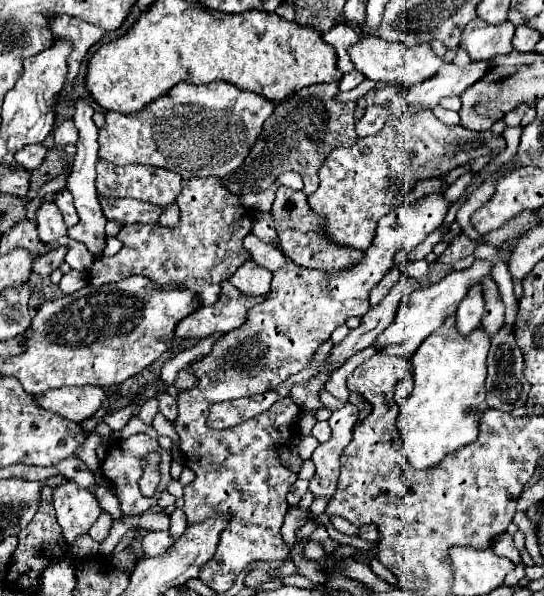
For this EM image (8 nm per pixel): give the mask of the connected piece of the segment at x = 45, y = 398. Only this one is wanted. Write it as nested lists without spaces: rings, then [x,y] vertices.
[[[83,386],[47,390],[41,396],[33,396],[33,400],[43,410],[49,410],[73,422],[83,422],[97,412],[105,396],[107,392],[103,392],[99,386]]]

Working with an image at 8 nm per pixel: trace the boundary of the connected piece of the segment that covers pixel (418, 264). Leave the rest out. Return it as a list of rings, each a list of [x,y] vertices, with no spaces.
[[[405,260],[401,268],[401,272],[413,276],[415,280],[423,280],[423,276],[427,276],[427,270],[429,270],[427,260]]]

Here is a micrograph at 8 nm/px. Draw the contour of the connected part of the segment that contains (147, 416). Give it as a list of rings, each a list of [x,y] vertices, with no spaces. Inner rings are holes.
[[[149,398],[147,402],[141,404],[141,410],[139,410],[139,418],[145,422],[145,424],[151,424],[151,420],[155,418],[155,414],[159,412],[157,408],[157,400],[155,398]]]

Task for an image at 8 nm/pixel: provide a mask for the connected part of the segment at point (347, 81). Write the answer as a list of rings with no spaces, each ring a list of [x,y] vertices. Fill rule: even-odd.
[[[357,70],[347,72],[347,74],[345,74],[345,78],[339,82],[339,90],[351,90],[351,88],[359,86],[363,80],[365,80],[365,76],[363,76],[363,74],[359,74]]]

